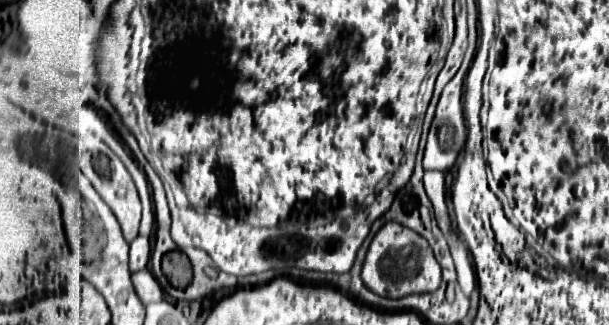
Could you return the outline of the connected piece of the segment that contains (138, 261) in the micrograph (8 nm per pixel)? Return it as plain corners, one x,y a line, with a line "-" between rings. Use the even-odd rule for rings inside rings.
138,236
130,242
130,272
144,270
150,260
150,242
144,236

